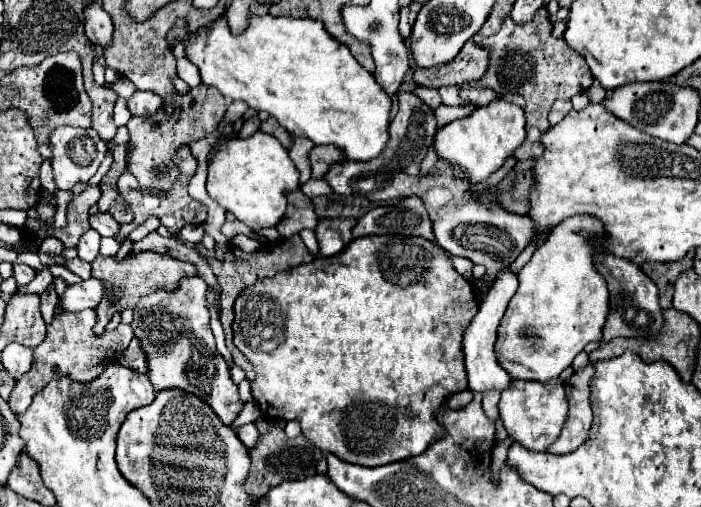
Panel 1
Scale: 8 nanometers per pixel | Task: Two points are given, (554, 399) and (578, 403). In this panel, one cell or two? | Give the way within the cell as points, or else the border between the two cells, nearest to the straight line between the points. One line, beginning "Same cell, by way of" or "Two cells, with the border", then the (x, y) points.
Two cells, with the border (547, 451), (547, 448), (559, 437), (559, 434), (563, 429), (563, 424), (567, 419), (568, 402), (566, 392), (564, 389), (564, 384)

